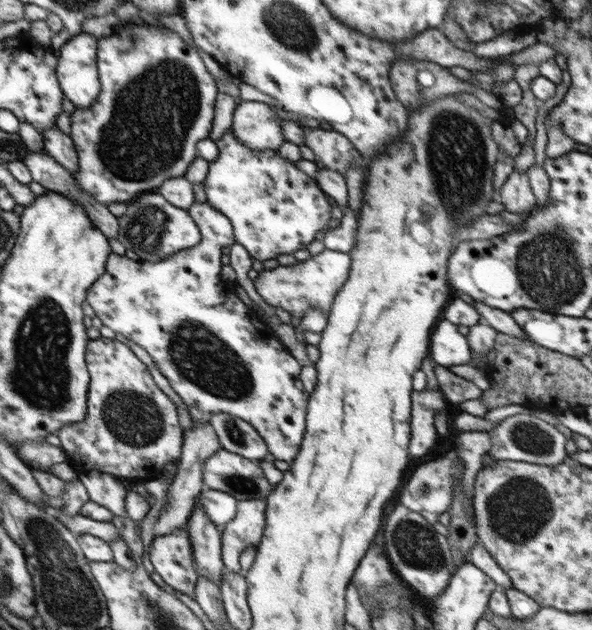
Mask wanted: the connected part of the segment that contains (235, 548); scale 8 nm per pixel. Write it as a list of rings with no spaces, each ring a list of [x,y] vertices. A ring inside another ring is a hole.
[[[265,499],[238,501],[237,513],[221,537],[222,561],[230,573],[242,574],[240,553],[249,545],[256,547],[263,538],[266,507]]]

